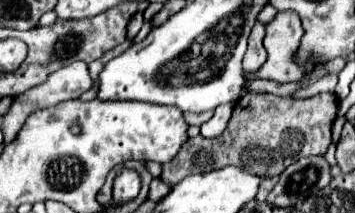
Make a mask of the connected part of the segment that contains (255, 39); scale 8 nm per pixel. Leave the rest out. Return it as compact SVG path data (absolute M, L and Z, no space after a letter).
M258 21L252 27L250 39L248 39L248 51L244 55L244 71L258 71L262 67L262 63L266 61L268 55L266 55L264 45L262 45L264 33L266 33L266 27L264 27L264 23Z

